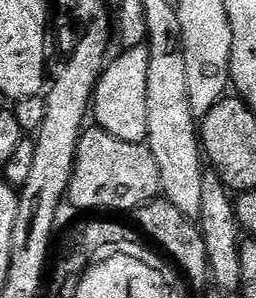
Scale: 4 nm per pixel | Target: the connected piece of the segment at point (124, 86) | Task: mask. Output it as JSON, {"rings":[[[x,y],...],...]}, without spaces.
{"rings":[[[147,44],[117,52],[105,64],[96,91],[92,94],[91,116],[96,117],[95,124],[110,131],[114,139],[126,139],[126,143],[145,144],[146,131],[146,79],[150,72],[150,55]]]}

